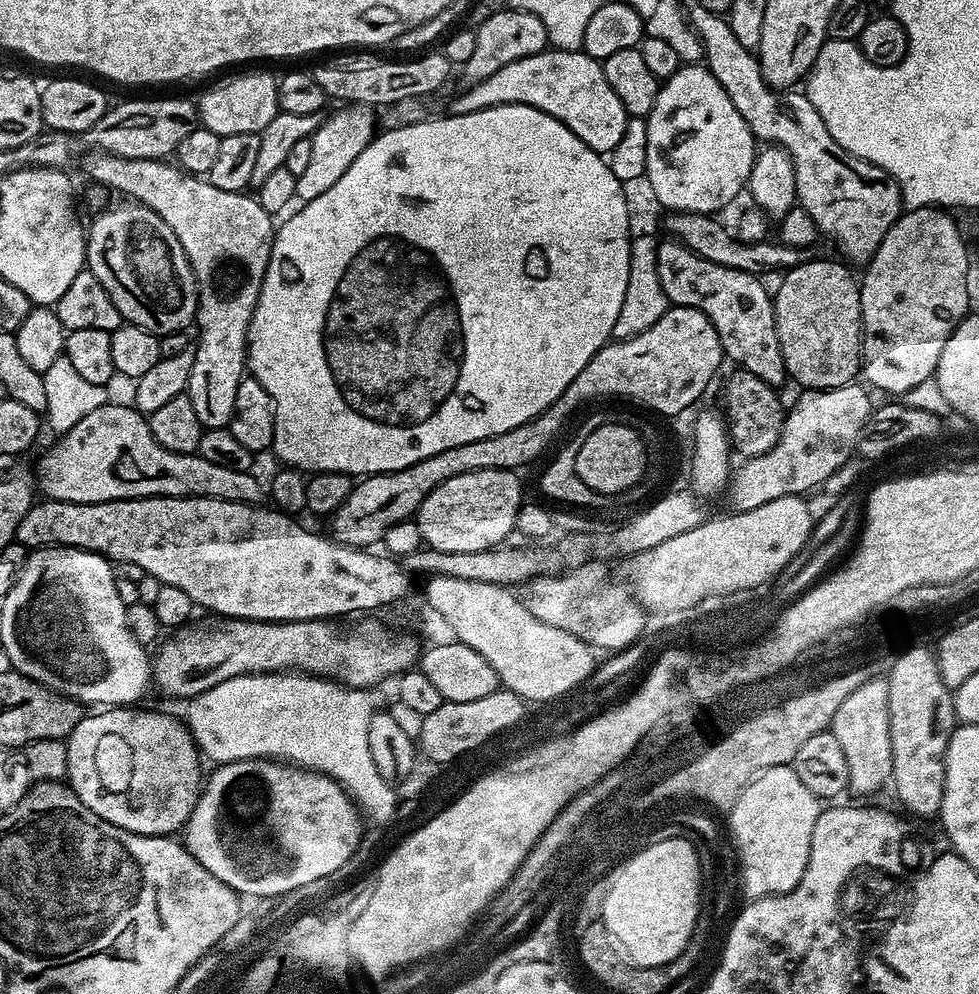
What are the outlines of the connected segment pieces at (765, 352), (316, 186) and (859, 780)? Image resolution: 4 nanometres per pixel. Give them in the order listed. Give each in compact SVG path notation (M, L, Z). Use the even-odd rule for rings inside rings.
M672 238L657 247L656 261L658 278L662 282L662 290L669 305L698 308L704 312L718 330L720 344L729 361L733 360L743 371L762 378L762 382L767 384L780 386L786 380L776 329L774 296L771 291L764 289L765 281L761 277L718 266Z
M345 105L334 114L329 114L311 137L311 158L305 173L296 177L296 197L303 203L308 203L326 190L334 186L353 164L355 158L362 154L362 150L375 139L378 120L375 109L371 105ZM375 112L375 114L374 114ZM376 128L376 129L375 129Z
M885 677L870 679L847 696L834 714L830 731L845 751L851 795L866 796L889 783L893 750L890 747L889 684Z

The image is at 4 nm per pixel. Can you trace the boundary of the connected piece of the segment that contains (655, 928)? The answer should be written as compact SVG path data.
M681 837L656 842L629 856L611 875L613 881L606 893L602 923L610 930L613 940L624 949L627 959L639 967L661 967L678 958L690 942L692 928L699 918L702 881L694 846Z

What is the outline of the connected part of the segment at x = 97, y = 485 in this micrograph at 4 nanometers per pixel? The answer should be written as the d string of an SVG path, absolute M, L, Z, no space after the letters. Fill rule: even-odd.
M109 402L91 411L73 429L61 435L56 440L57 444L41 458L40 465L34 468L34 480L47 499L93 504L111 500L139 500L141 496L209 496L239 504L261 503L260 495L263 492L265 495L266 488L255 480L252 472L214 466L214 462L206 462L206 458L198 454L172 452L163 448L154 438L152 425L145 413L137 412L135 407L125 404Z

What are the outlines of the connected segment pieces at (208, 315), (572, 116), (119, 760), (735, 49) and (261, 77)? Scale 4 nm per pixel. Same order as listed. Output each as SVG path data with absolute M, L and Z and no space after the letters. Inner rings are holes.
M99 150L88 154L84 172L94 183L154 210L174 230L174 238L182 242L196 279L194 324L200 327L200 337L194 340L196 353L186 394L194 406L194 414L198 414L201 429L227 428L234 414L238 382L246 375L248 327L270 262L273 217L255 195L218 190L207 179L189 176L175 163L119 157Z
M545 50L518 58L510 66L502 66L490 78L465 87L465 92L453 102L451 111L455 115L470 114L503 104L525 104L534 106L554 118L572 131L586 146L596 152L607 154L618 146L622 134L626 134L629 114L622 106L618 94L610 90L606 82L604 65L587 51L574 52Z
M108 706L103 710L96 710L93 716L81 715L76 721L74 730L66 737L66 747L68 750L68 771L66 773L67 783L70 785L73 794L81 800L98 818L110 822L127 832L142 834L143 836L172 836L179 833L184 825L188 823L188 818L196 805L196 797L200 795L202 787L202 772L200 776L200 760L202 753L196 746L196 740L192 737L187 723L176 716L171 716L168 712L147 712L144 706Z
M696 2L693 3L692 9L690 7L687 9L686 15L691 28L700 37L704 46L703 63L712 71L714 78L718 78L730 102L734 102L734 110L742 114L753 136L757 141L777 144L790 154L796 175L796 199L799 207L807 210L810 218L814 218L817 229L840 244L869 244L869 246L880 244L890 226L894 226L896 219L902 215L898 182L894 182L894 178L878 166L847 152L830 134L822 114L809 102L803 91L777 90L768 85L760 69L759 59L738 42L727 19L721 13L706 10L706 6Z
M240 70L237 76L228 76L225 80L220 80L217 84L212 84L204 93L198 97L198 109L199 109L199 123L206 130L214 130L214 134L219 136L229 136L230 134L250 134L251 132L261 133L266 126L270 125L270 120L273 119L278 112L280 112L280 103L278 102L278 90L276 89L277 77L271 76L268 72L244 72L248 70Z

